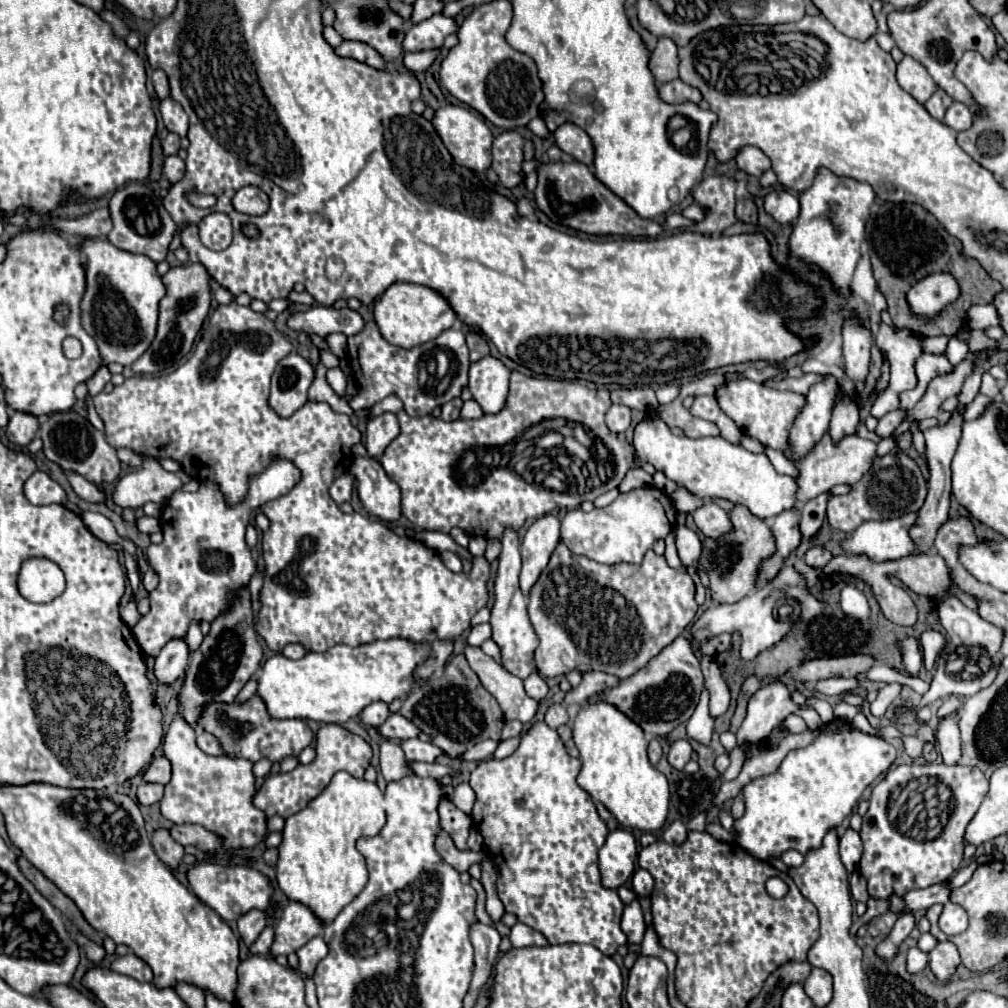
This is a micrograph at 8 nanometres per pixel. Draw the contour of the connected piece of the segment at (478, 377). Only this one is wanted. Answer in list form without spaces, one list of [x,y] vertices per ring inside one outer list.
[[[486,355],[470,365],[468,389],[484,413],[498,413],[498,409],[506,403],[508,377],[510,369],[492,355]]]

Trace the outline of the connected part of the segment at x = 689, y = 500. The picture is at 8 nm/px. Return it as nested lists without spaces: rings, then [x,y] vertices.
[[[680,487],[676,493],[672,493],[672,501],[674,501],[674,507],[678,511],[684,511],[684,513],[694,513],[696,509],[700,509],[704,505],[702,499],[694,497],[690,491],[686,491],[684,487]]]

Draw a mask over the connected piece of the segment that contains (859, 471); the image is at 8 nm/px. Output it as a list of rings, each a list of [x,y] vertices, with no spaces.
[[[824,433],[822,439],[814,445],[814,449],[806,457],[794,461],[794,465],[798,469],[796,501],[806,503],[806,501],[818,497],[820,493],[826,493],[830,487],[834,487],[838,483],[848,483],[848,485],[856,483],[866,473],[866,469],[870,469],[874,455],[876,455],[874,441],[862,439],[858,435],[846,435],[840,441],[832,441],[830,433]]]

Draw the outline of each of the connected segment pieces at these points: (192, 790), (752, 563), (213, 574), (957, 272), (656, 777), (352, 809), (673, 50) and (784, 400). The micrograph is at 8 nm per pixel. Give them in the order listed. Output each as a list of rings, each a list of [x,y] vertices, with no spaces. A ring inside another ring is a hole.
[[[182,713],[174,715],[162,741],[164,755],[172,763],[172,779],[166,783],[164,797],[160,801],[162,815],[176,823],[198,823],[218,833],[224,839],[226,849],[248,849],[258,845],[266,835],[266,815],[254,807],[256,779],[252,763],[246,759],[230,759],[226,755],[210,757],[202,753],[194,739],[194,727],[186,723]]]
[[[736,505],[730,513],[734,531],[720,537],[718,541],[706,539],[702,557],[698,559],[700,569],[710,577],[710,591],[712,591],[712,601],[716,603],[734,603],[746,597],[752,589],[758,587],[758,573],[760,573],[760,563],[768,557],[774,555],[776,543],[774,543],[774,533],[770,525],[764,519],[758,519],[752,515],[746,507]]]
[[[276,461],[264,473],[250,481],[248,499],[238,507],[226,507],[222,493],[210,481],[200,483],[196,493],[176,491],[162,507],[164,541],[150,545],[150,567],[160,577],[158,587],[150,593],[150,611],[132,627],[132,633],[144,653],[158,657],[162,647],[172,639],[184,639],[192,621],[214,621],[220,613],[230,611],[232,597],[248,587],[256,573],[256,561],[244,541],[246,519],[252,509],[288,493],[300,479],[290,461]]]
[[[884,203],[878,207],[878,211],[872,215],[868,225],[868,235],[872,241],[870,259],[874,277],[878,283],[878,289],[884,293],[888,301],[888,311],[892,315],[894,325],[908,327],[914,333],[922,337],[936,337],[936,335],[956,335],[966,325],[966,313],[972,305],[984,305],[992,303],[994,297],[1002,291],[1002,285],[994,281],[974,259],[962,257],[962,243],[952,237],[932,213],[922,209],[914,203]],[[936,271],[948,271],[952,273],[960,283],[960,297],[954,305],[948,305],[938,319],[924,321],[920,317],[914,317],[906,303],[906,291],[920,281],[922,277],[936,273]]]
[[[612,703],[582,705],[574,719],[574,743],[580,751],[582,771],[578,785],[592,799],[602,801],[624,829],[656,831],[668,815],[668,781],[648,761],[644,731]]]
[[[338,771],[318,797],[286,819],[276,863],[280,889],[288,899],[310,907],[324,923],[330,923],[368,881],[364,857],[354,847],[356,839],[362,835],[376,835],[384,825],[386,803],[378,785]]]
[[[660,37],[650,57],[650,69],[658,81],[672,81],[678,77],[678,47],[670,37]]]
[[[740,379],[740,381],[726,381],[722,387],[716,389],[716,399],[720,409],[742,429],[742,433],[750,435],[752,439],[758,439],[764,447],[780,449],[786,451],[790,447],[788,435],[790,429],[806,405],[806,397],[798,393],[788,393],[788,391],[778,391],[760,383],[754,383],[750,379]]]

